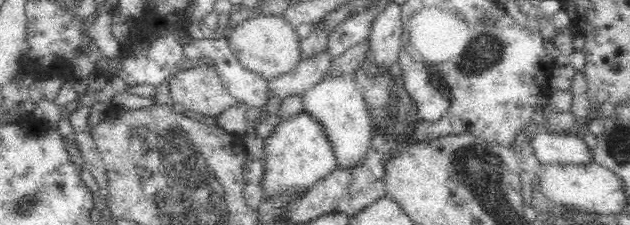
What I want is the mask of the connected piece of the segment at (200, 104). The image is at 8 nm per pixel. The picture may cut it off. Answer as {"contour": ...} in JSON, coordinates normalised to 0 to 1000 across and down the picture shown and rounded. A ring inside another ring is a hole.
{"contour":[[[340,289],[284,307],[267,360],[276,476],[317,511],[343,511],[376,467]]]}

